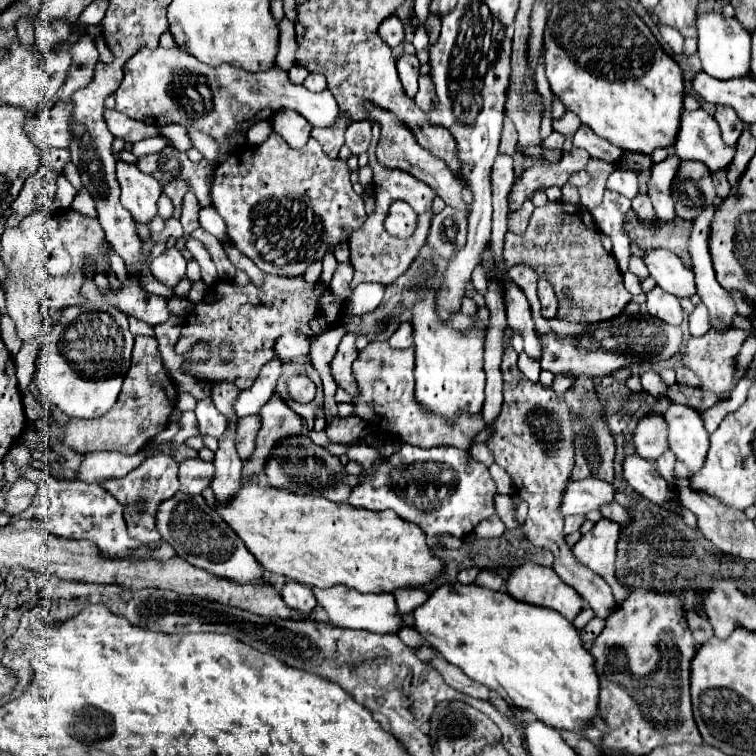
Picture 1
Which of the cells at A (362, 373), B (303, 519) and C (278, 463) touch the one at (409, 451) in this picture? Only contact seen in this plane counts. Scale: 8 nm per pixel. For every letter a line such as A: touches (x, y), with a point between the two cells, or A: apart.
A: touches (435, 446)
B: touches (399, 516)
C: touches (350, 488)

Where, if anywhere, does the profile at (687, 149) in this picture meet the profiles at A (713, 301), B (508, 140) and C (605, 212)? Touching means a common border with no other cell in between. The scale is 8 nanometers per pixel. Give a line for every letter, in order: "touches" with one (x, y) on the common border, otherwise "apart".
A: apart
B: apart
C: apart

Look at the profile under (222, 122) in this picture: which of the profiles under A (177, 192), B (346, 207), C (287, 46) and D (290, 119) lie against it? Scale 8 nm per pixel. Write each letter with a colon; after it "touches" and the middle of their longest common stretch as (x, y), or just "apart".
A: apart
B: touches (227, 156)
C: touches (280, 67)
D: touches (294, 111)

